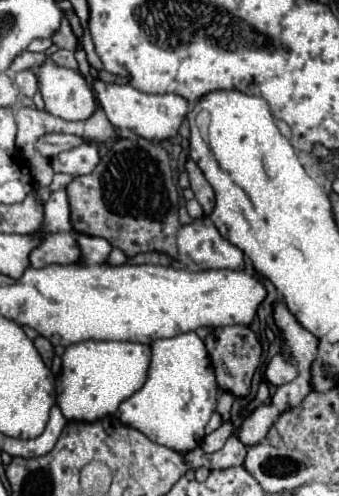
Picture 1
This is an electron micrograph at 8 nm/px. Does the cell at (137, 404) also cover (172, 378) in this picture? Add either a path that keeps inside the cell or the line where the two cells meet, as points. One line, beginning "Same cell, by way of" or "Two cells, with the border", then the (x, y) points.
Same cell, by way of (144, 396)

